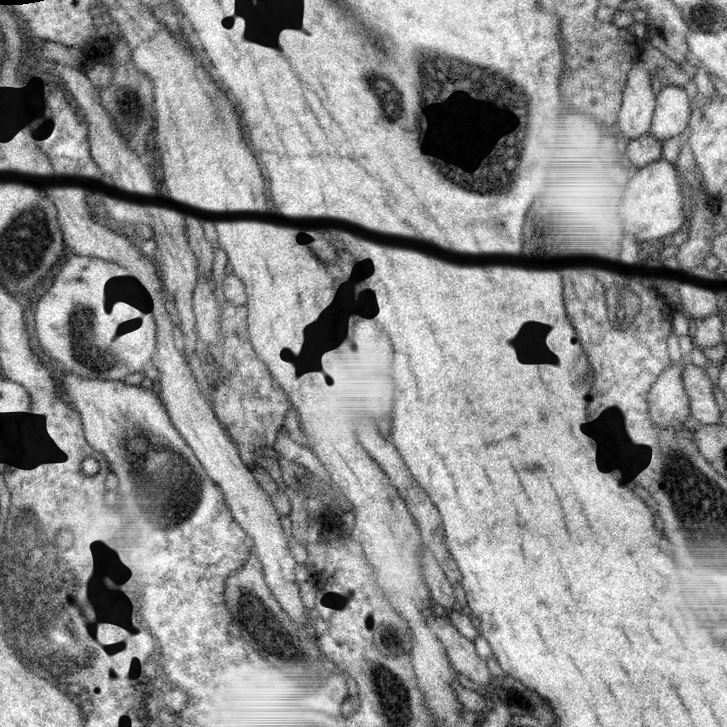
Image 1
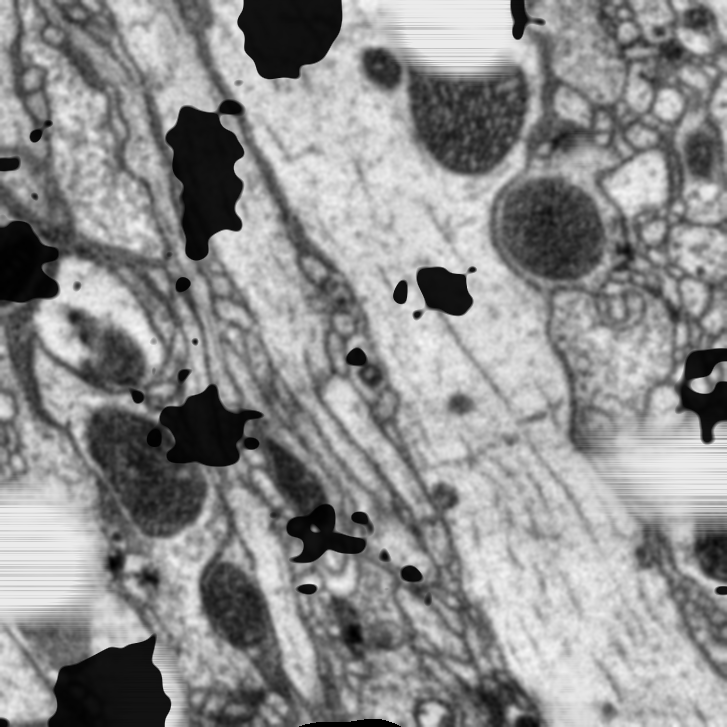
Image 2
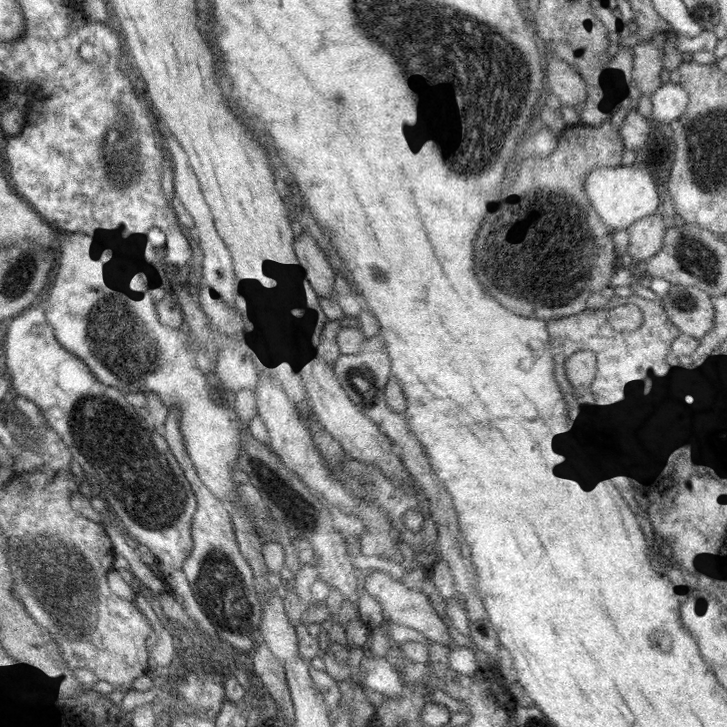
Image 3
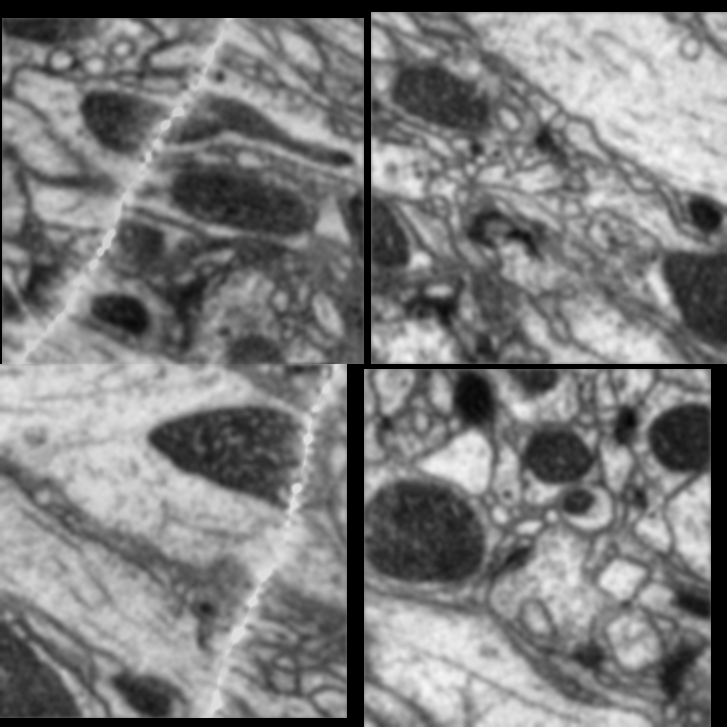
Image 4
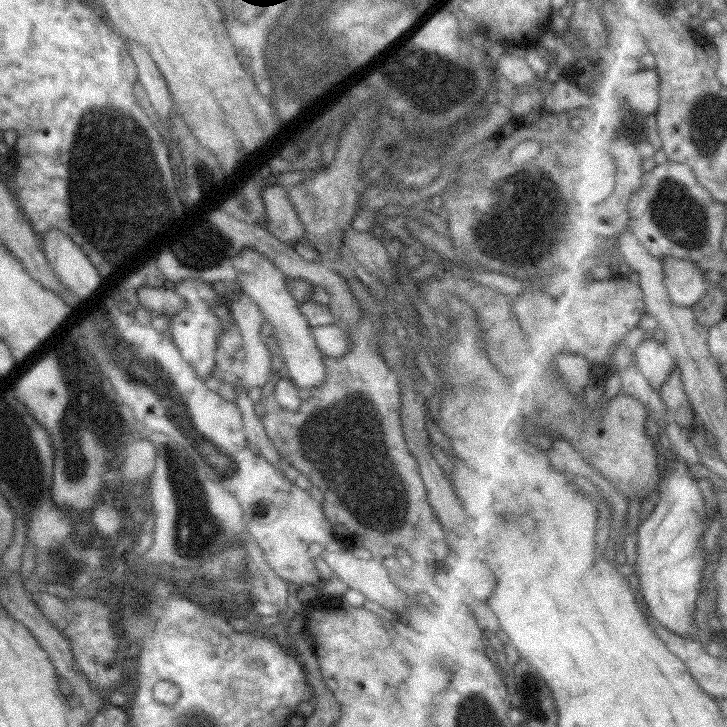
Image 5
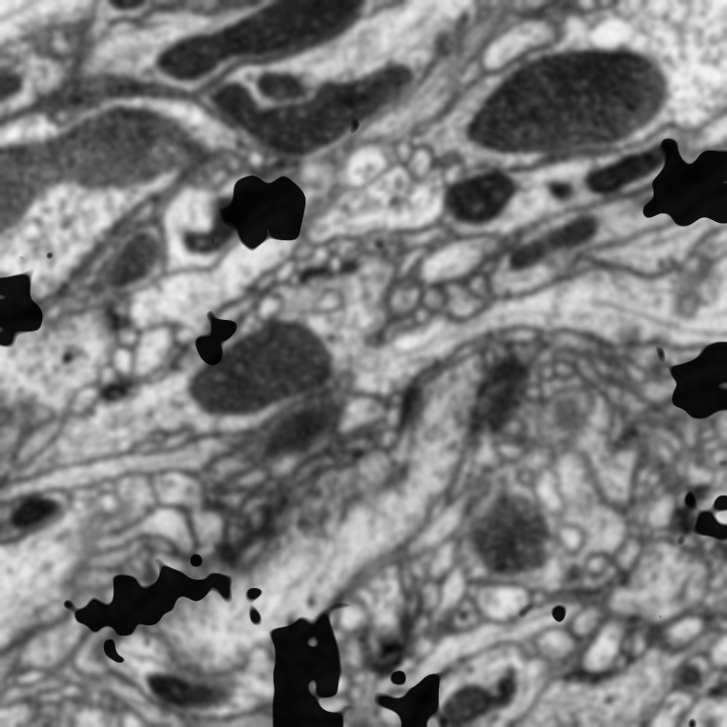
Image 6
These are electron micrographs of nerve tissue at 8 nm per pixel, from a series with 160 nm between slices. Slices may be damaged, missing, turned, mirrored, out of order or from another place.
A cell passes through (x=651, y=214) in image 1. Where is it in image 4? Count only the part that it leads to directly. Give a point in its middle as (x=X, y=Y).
(x=467, y=462)

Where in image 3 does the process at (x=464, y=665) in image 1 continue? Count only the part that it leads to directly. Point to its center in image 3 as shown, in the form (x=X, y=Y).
(x=408, y=608)

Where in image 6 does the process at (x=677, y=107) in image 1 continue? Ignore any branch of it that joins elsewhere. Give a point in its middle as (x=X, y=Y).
(x=598, y=658)

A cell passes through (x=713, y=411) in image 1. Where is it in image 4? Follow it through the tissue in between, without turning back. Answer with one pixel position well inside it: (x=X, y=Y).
(x=620, y=578)

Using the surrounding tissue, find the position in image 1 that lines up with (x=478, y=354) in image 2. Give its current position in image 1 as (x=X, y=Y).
(x=496, y=336)

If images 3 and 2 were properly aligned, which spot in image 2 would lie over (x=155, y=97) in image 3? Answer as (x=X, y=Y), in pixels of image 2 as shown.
(x=157, y=103)

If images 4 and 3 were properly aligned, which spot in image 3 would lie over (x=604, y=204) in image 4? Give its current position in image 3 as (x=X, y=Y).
(x=447, y=660)

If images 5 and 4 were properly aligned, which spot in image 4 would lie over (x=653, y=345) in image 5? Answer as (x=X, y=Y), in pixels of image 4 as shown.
(x=601, y=570)

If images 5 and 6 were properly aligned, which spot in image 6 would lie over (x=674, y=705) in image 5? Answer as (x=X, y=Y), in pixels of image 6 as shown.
(x=3, y=641)

